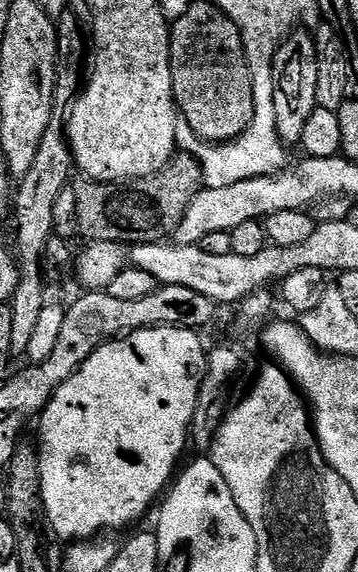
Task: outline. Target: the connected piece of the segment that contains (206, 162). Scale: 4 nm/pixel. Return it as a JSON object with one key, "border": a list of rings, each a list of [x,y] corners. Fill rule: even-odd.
{"border":[[[268,88],[255,96],[254,120],[250,128],[240,137],[232,141],[216,145],[201,145],[196,157],[204,172],[206,188],[226,188],[227,185],[241,183],[242,180],[261,178],[262,176],[281,174],[289,167],[287,145],[277,128],[277,112],[275,111],[276,91]]]}

